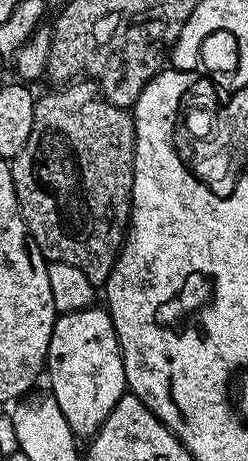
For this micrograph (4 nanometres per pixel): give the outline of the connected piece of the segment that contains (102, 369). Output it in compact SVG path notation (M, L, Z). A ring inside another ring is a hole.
M90 307L60 314L53 325L49 344L47 378L49 377L50 386L48 385L48 388L51 390L53 398L59 403L63 415L67 415L67 423L71 427L71 431L81 439L89 439L96 434L101 424L107 419L107 415L111 415L115 403L119 403L119 399L127 391L121 344L117 341L113 320L108 308L97 308Z

